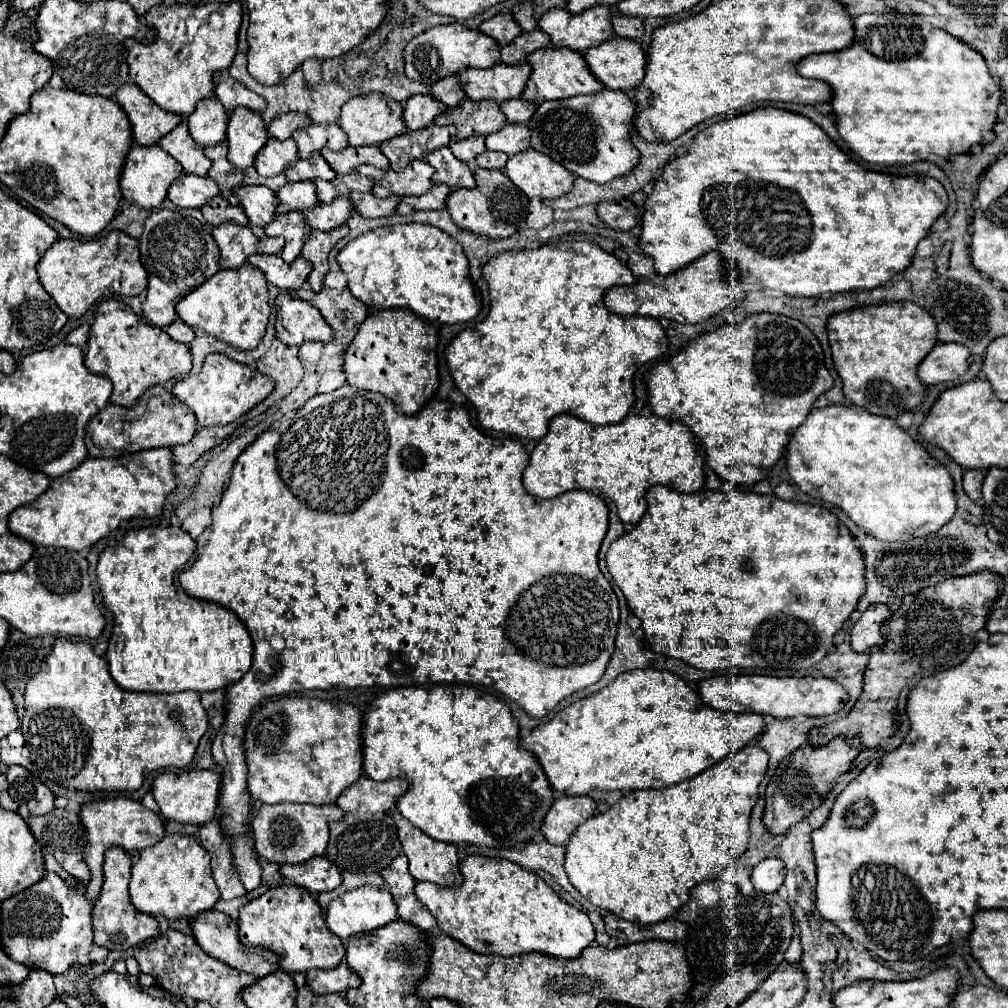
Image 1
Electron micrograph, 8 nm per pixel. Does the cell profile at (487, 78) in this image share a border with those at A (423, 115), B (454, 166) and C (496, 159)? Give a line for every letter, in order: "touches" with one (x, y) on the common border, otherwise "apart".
A: apart
B: apart
C: apart

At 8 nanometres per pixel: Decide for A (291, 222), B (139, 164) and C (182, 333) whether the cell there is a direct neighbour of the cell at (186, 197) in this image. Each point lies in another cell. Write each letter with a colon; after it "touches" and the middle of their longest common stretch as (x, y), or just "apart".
A: apart
B: touches (170, 185)
C: apart

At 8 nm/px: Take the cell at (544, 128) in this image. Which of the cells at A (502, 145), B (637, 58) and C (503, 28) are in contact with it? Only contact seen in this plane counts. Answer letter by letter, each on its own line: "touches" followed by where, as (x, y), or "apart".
A: touches (529, 133)
B: touches (614, 89)
C: apart

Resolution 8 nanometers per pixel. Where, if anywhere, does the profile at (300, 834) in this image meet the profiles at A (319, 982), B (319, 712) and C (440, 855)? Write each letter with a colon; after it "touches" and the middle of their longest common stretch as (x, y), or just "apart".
A: apart
B: touches (298, 802)
C: apart

